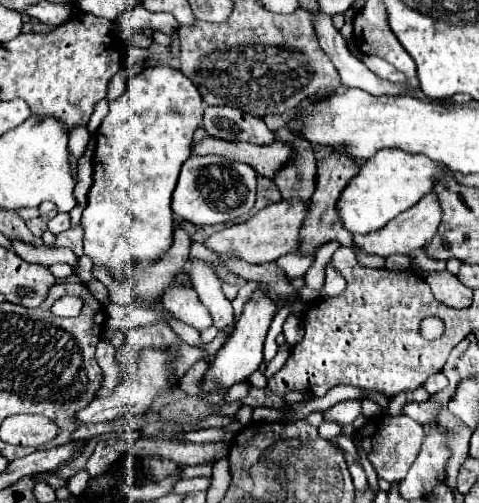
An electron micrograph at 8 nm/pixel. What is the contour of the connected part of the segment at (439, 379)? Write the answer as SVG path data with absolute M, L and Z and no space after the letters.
M438 372L431 375L426 382L423 384L423 387L427 390L430 395L434 395L448 386L448 379L442 373Z

